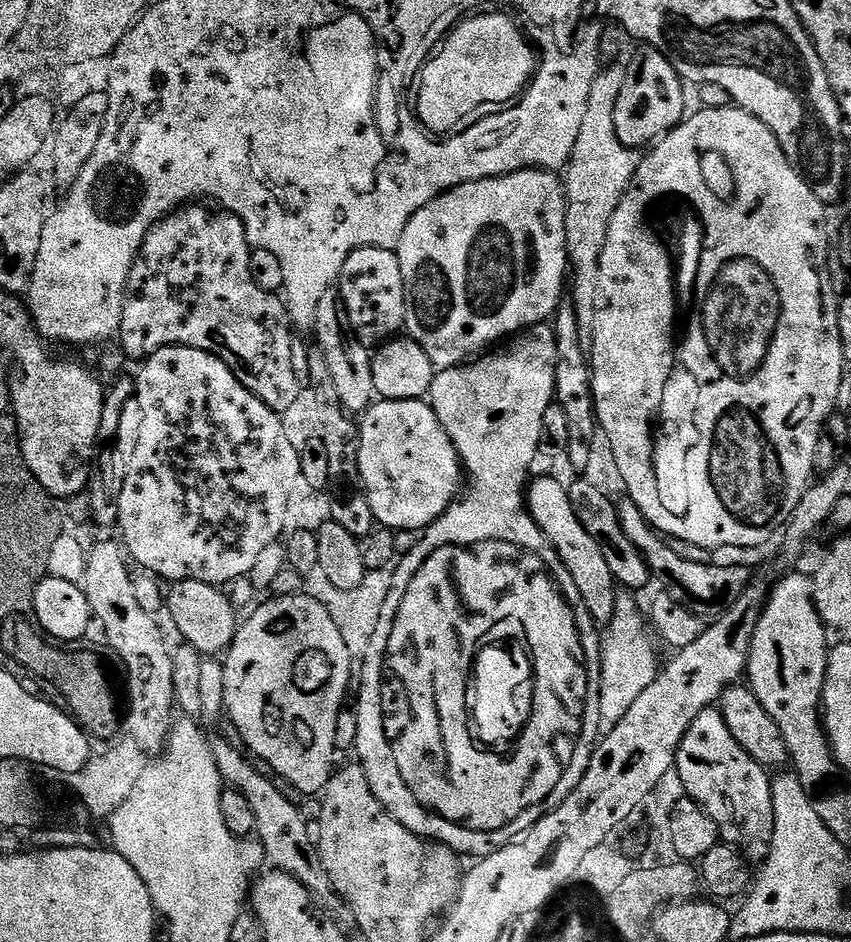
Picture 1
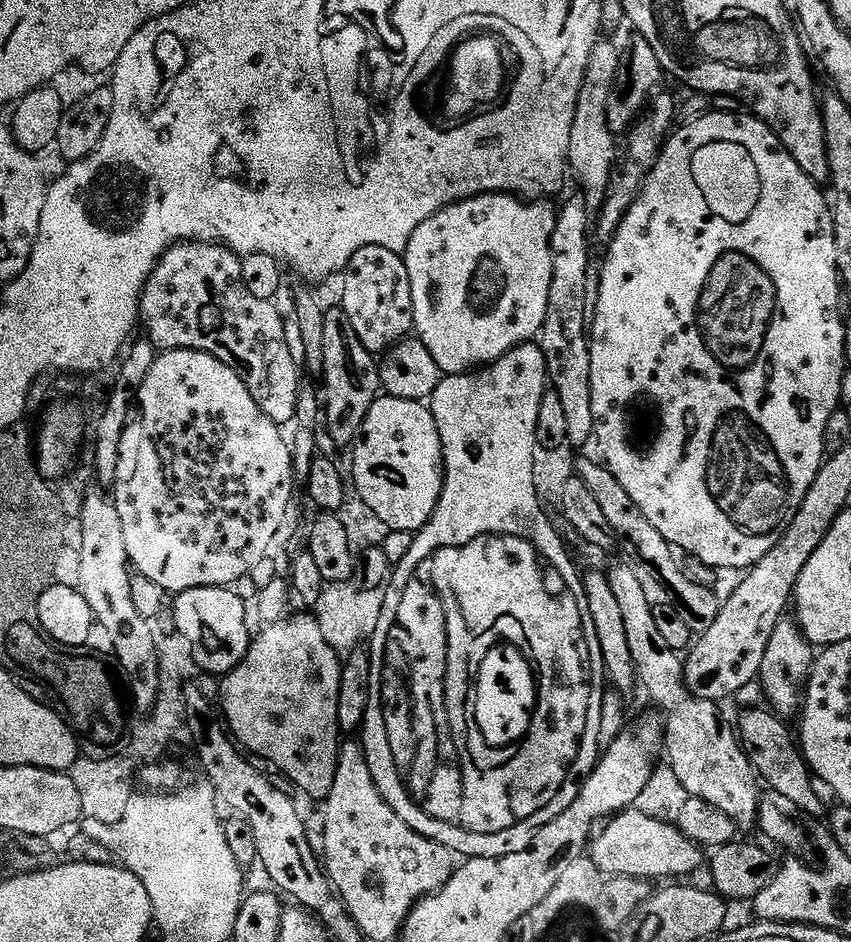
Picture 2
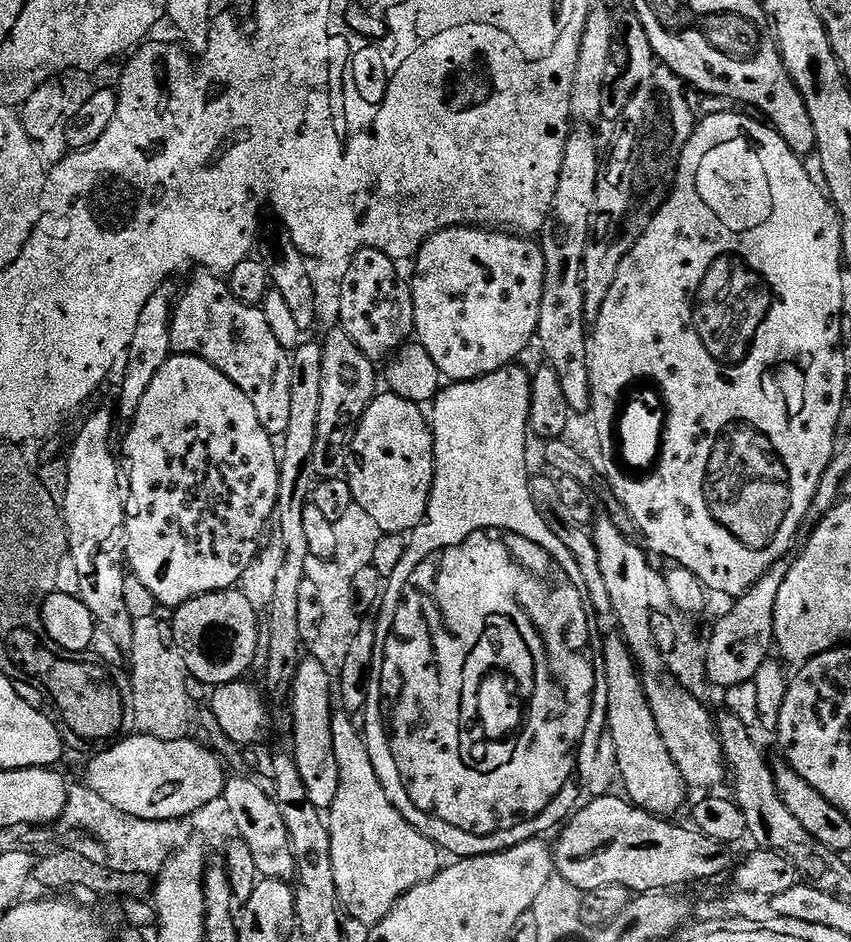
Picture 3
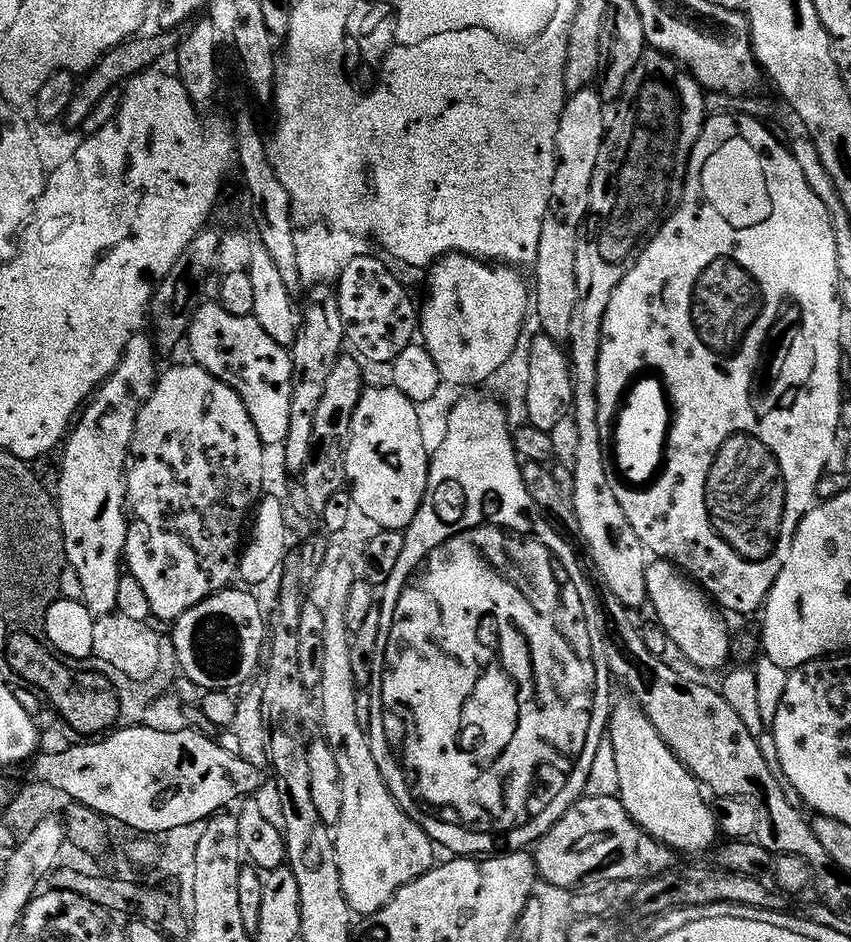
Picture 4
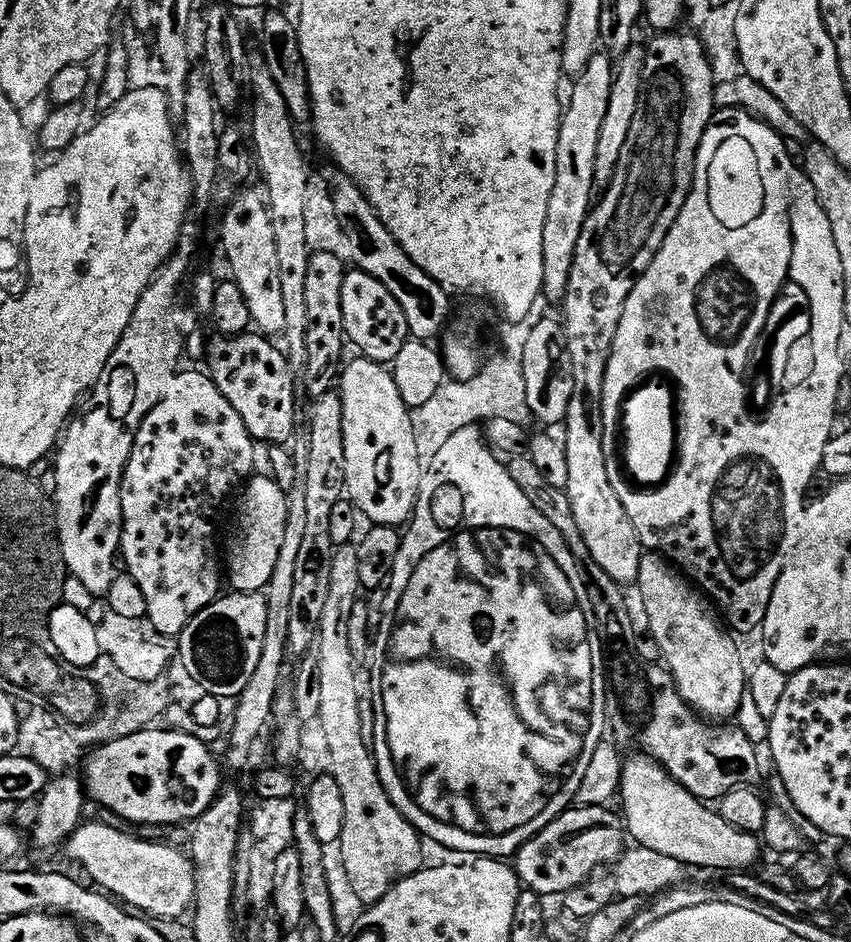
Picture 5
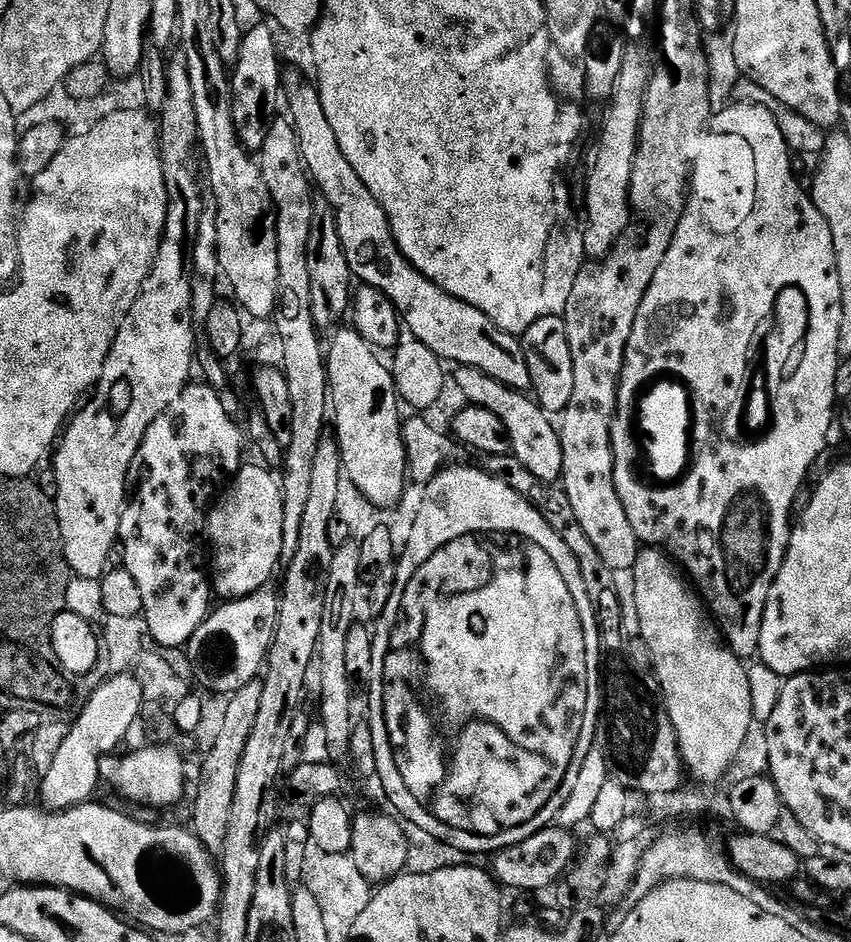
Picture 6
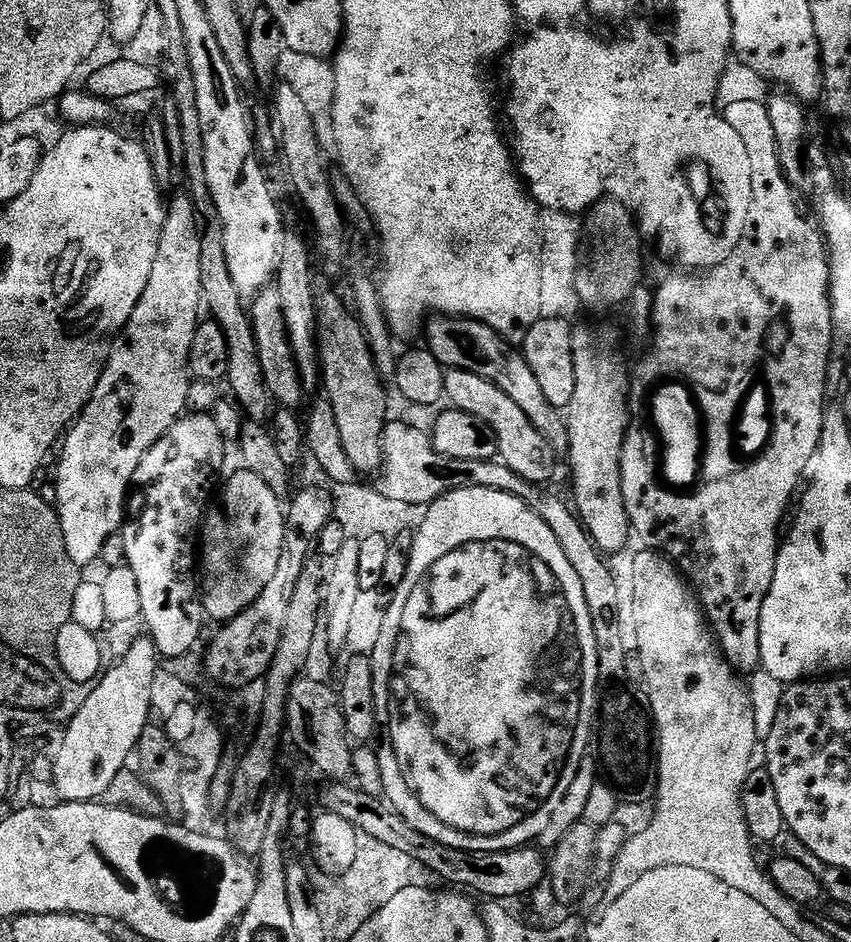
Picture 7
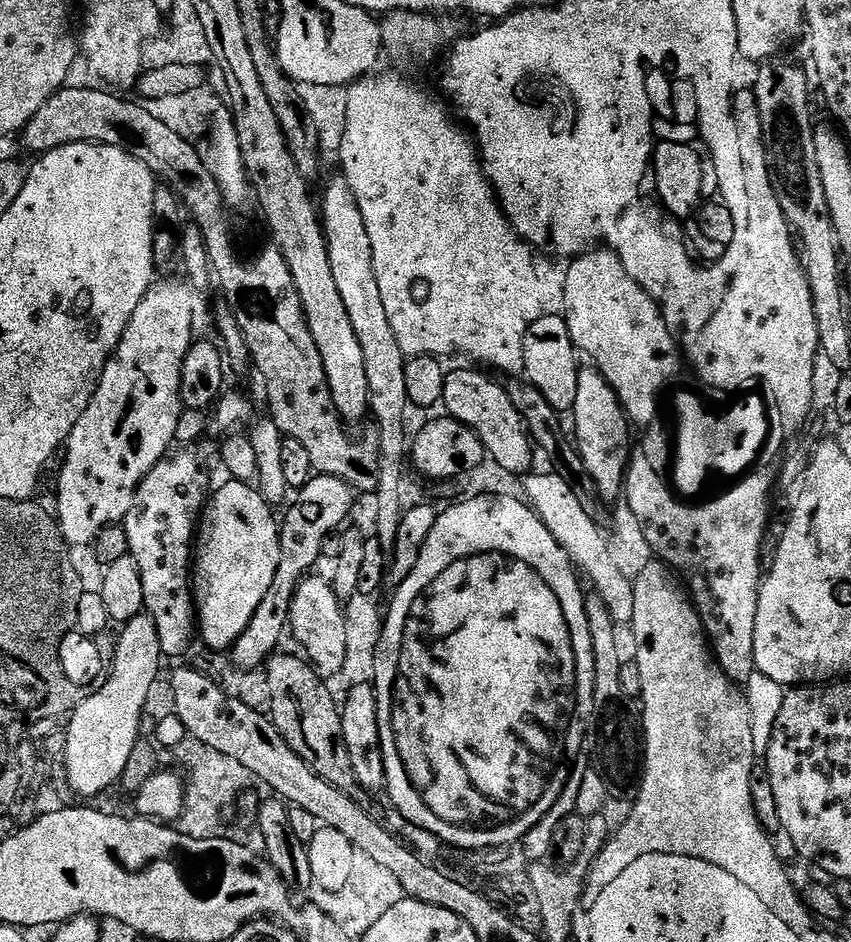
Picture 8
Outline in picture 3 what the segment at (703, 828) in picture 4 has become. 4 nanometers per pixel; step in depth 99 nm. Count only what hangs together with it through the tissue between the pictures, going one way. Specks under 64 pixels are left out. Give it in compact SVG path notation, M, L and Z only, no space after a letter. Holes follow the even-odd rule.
M608 634L603 637L604 672L602 668L602 692L608 695L608 712L606 708L606 730L614 736L617 762L619 764L619 779L624 780L627 799L640 808L663 818L675 817L674 814L684 804L686 785L674 758L670 758L670 750L666 750L666 742L662 742L662 734L658 730L658 722L654 722L654 714L650 710L650 702L646 698L644 682L640 675L640 666L632 656L628 643L619 634Z

